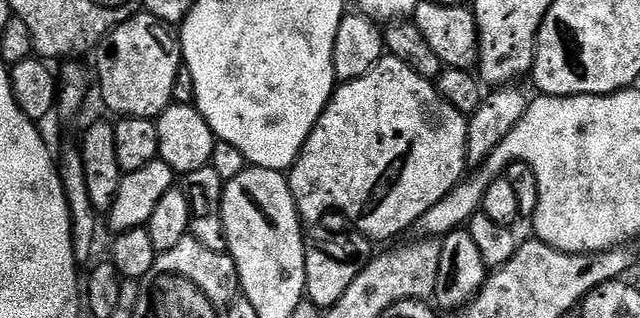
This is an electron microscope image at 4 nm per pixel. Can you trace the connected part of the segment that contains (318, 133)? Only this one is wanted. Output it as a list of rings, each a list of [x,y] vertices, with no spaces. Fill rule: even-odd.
[[[383,57],[365,76],[361,76],[352,82],[336,85],[335,92],[332,94],[325,112],[321,112],[321,116],[317,120],[317,124],[313,128],[309,140],[305,140],[303,151],[299,154],[295,165],[291,167],[289,181],[295,207],[299,209],[300,219],[307,224],[319,222],[326,216],[327,210],[340,210],[355,225],[352,227],[358,233],[364,234],[365,237],[370,238],[372,243],[375,244],[385,241],[386,238],[395,238],[398,234],[405,233],[410,226],[414,227],[418,223],[421,216],[425,216],[425,212],[429,212],[429,208],[433,208],[433,204],[437,204],[458,182],[463,181],[465,175],[468,173],[468,121],[468,115],[462,114],[453,104],[447,102],[439,94],[436,83],[432,79],[422,78],[409,64],[401,61],[399,58]]]

